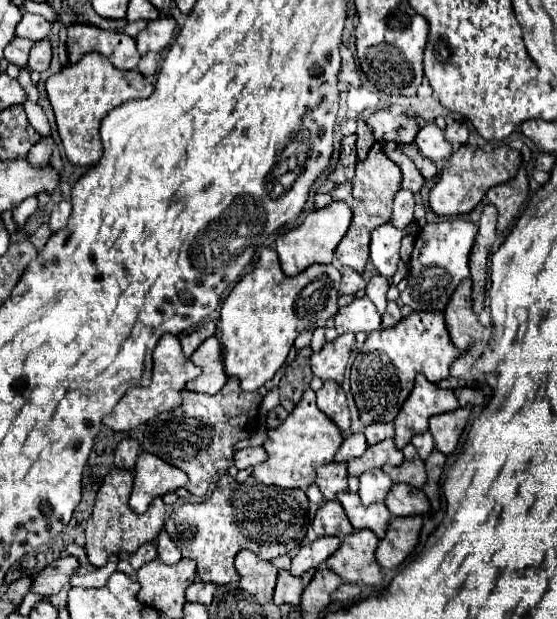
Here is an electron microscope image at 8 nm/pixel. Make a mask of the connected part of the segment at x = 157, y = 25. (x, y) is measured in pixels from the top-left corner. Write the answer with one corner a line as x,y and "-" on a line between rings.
171,16
149,22
149,26
145,30
141,30
135,38
137,52
141,56
145,56
149,52
161,52
171,42
173,30
175,30
175,20

